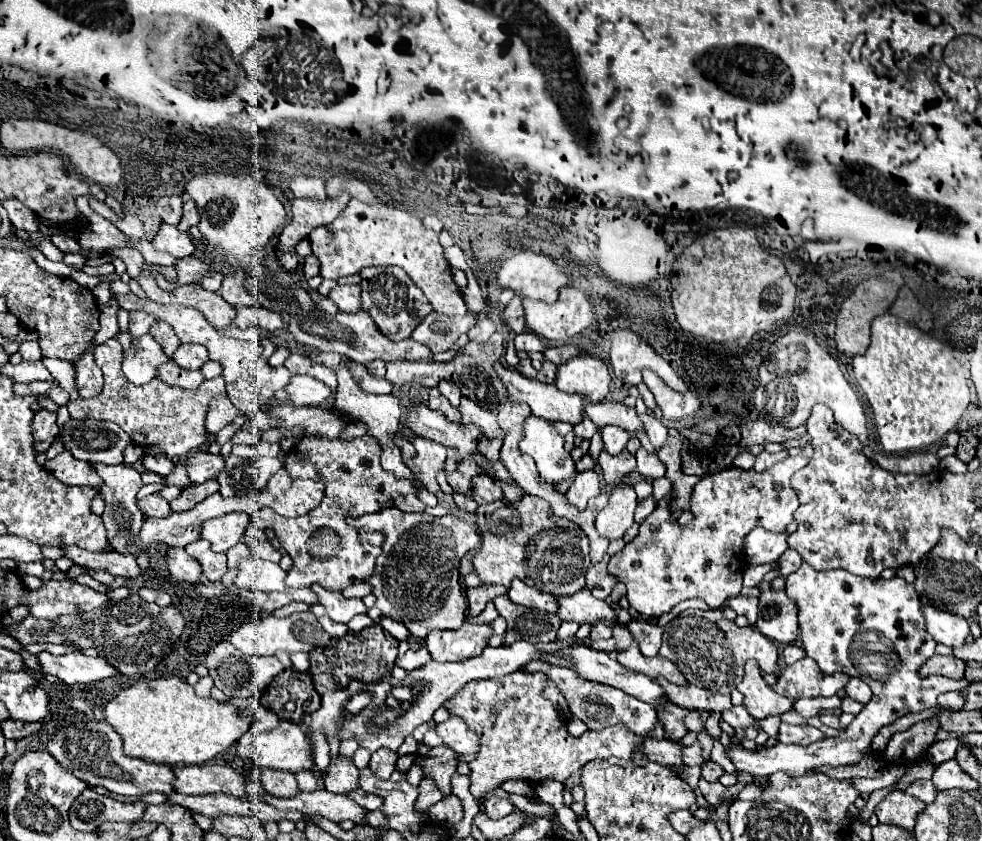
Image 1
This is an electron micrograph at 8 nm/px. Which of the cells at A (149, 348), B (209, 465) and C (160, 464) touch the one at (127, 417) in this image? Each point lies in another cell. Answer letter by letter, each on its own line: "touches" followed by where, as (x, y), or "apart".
A: touches (127, 376)
B: touches (192, 452)
C: touches (169, 458)

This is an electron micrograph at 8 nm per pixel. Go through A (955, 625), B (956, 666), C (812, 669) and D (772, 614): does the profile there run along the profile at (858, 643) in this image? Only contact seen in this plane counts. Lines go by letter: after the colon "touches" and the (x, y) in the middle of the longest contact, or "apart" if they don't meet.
A: touches (925, 627)
B: touches (937, 673)
C: touches (824, 672)
D: touches (796, 612)

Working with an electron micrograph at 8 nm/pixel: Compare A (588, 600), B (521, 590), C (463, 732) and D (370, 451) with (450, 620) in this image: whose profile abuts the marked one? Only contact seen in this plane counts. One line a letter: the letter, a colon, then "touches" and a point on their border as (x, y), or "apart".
A: apart
B: apart
C: apart
D: touches (372, 531)

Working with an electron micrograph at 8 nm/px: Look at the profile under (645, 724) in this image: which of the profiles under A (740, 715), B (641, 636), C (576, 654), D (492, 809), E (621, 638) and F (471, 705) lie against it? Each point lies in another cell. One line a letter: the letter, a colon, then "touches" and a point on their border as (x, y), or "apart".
A: apart
B: apart
C: touches (611, 686)
D: apart
E: apart
F: touches (618, 724)

